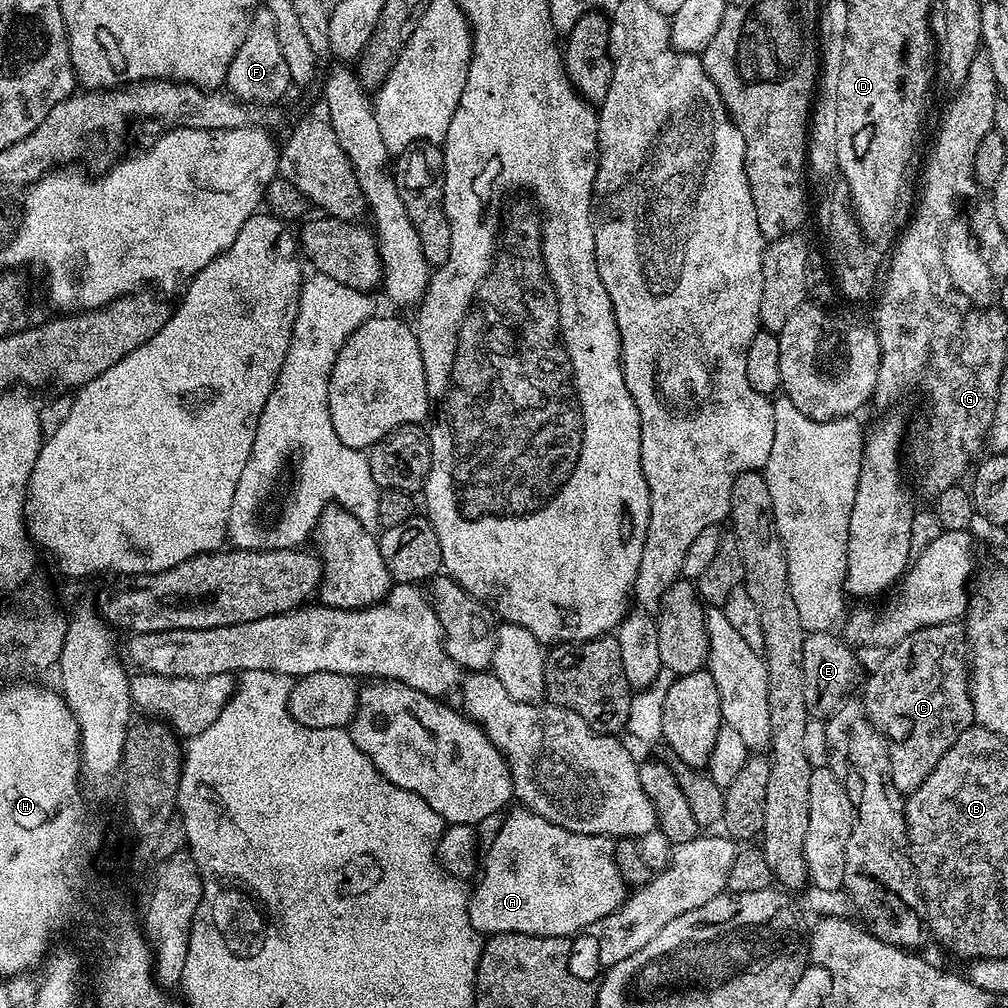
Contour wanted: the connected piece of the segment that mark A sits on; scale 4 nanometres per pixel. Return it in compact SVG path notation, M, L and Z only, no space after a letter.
M525 808L509 809L503 819L502 826L498 830L498 834L493 838L490 848L486 854L486 860L482 862L482 871L480 884L476 890L473 889L472 895L469 897L468 913L470 914L470 922L474 926L476 932L481 935L489 936L498 933L524 933L531 936L574 936L574 933L581 933L592 923L607 917L610 913L621 908L628 896L628 886L621 877L621 872L616 864L615 841L604 835L586 835L578 834L574 831L568 831L564 827L556 826L548 819L542 818L540 815L534 814Z

